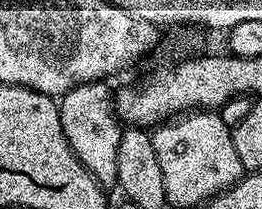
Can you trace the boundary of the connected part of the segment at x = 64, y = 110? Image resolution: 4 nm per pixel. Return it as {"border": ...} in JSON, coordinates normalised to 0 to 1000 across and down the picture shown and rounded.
{"border":[[[405,383],[328,388],[290,426],[221,469],[233,617],[263,703],[309,761],[309,780],[397,895],[435,890],[447,871],[447,684],[462,684],[473,603],[439,555],[431,426]]]}

